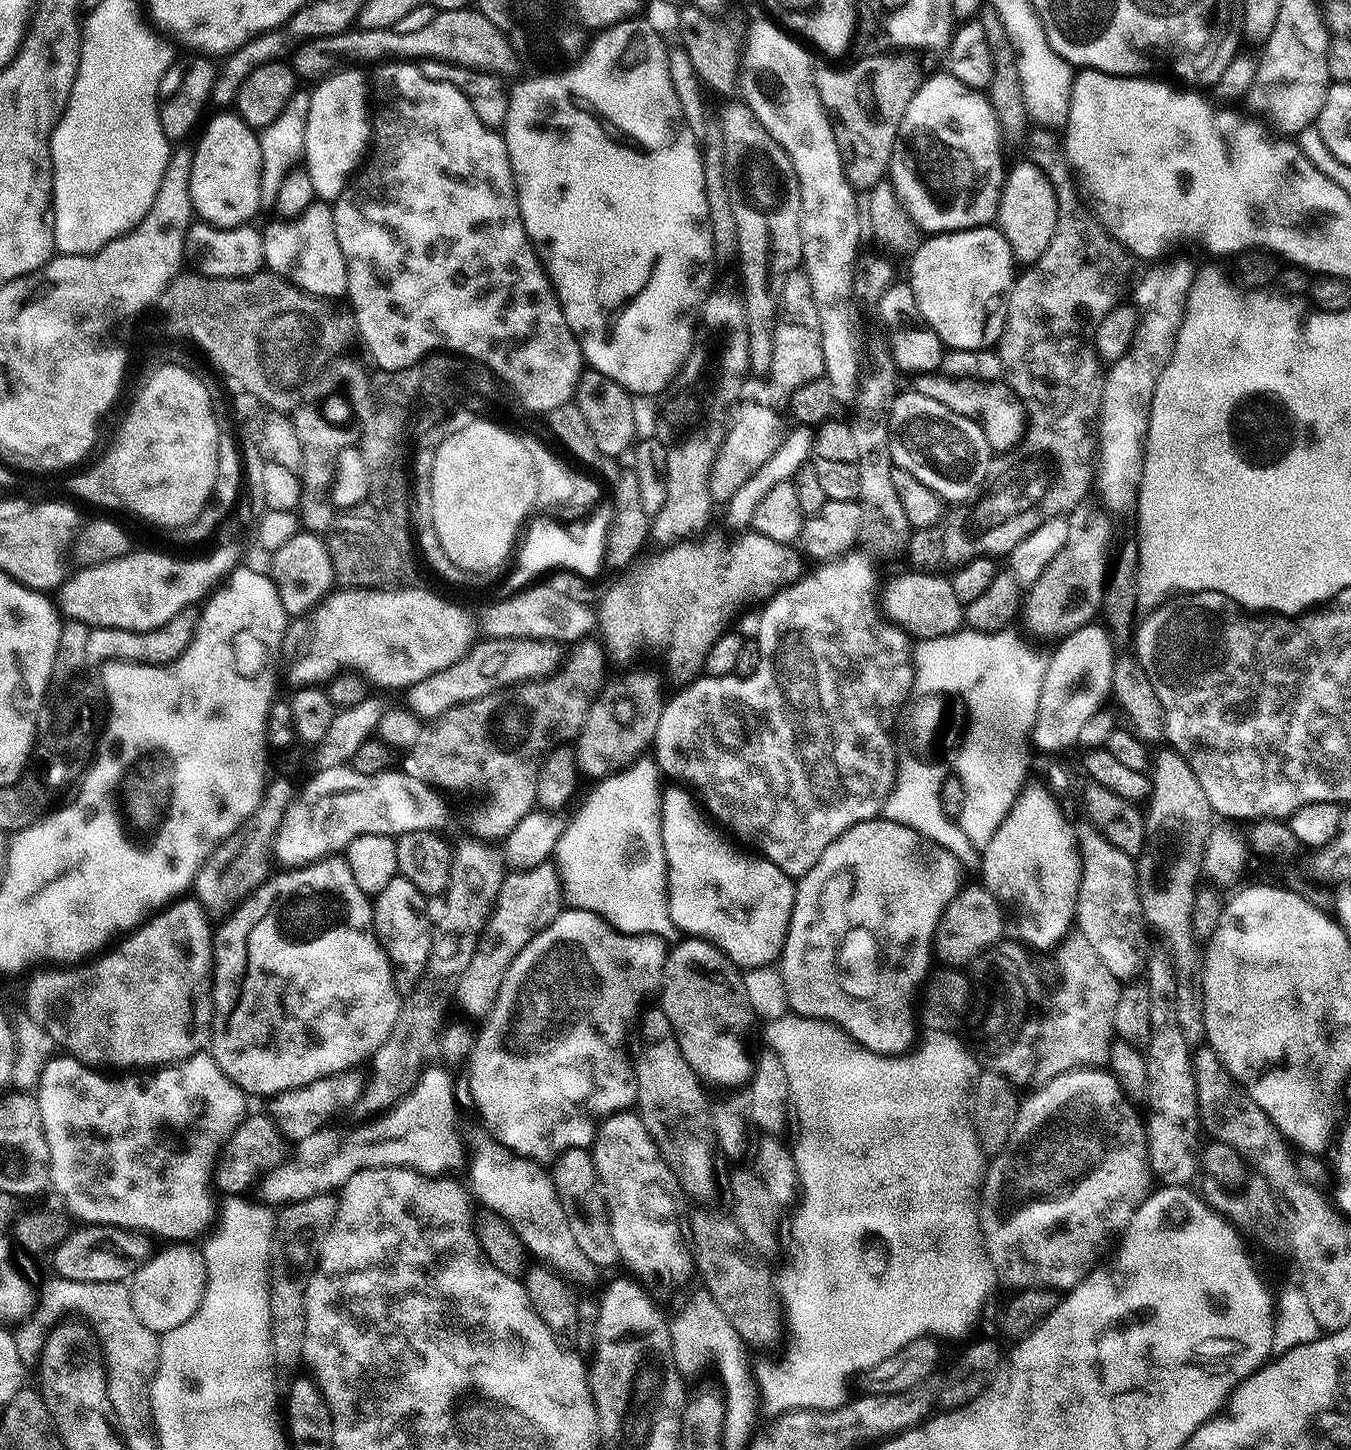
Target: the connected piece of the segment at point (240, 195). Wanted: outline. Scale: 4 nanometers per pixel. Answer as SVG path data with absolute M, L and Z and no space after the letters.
M220 110L217 116L203 125L199 133L200 141L194 144L192 151L192 169L190 170L190 198L192 211L203 223L213 224L215 228L238 228L249 223L248 220L259 208L260 175L262 174L262 150L257 129L248 125L240 115L232 110Z

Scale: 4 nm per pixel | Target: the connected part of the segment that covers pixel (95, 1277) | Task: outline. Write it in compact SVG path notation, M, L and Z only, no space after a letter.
M84 1224L69 1233L51 1253L50 1259L60 1275L57 1277L64 1280L124 1282L131 1277L141 1262L148 1259L153 1251L151 1242L153 1243L151 1239L141 1238L135 1231L117 1228L115 1224Z

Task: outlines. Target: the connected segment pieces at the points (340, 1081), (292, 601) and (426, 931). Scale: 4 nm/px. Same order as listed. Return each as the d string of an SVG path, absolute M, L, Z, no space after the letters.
M356 1070L339 1072L333 1076L323 1076L318 1078L318 1082L310 1082L306 1086L286 1089L284 1092L278 1092L267 1101L267 1115L272 1117L276 1124L276 1129L285 1141L295 1142L302 1138L310 1138L310 1134L319 1132L321 1128L329 1123L328 1120L335 1112L343 1107L350 1108L355 1105L363 1091L366 1083L363 1075Z
M299 530L288 542L278 546L271 556L270 575L278 590L278 598L282 598L282 606L288 611L289 617L303 617L333 591L334 577L328 546L317 533Z
M397 874L386 890L382 890L374 898L372 905L372 921L376 936L384 953L388 956L393 969L398 973L401 981L415 982L424 973L426 958L430 958L430 946L432 945L433 917L428 917L429 901L420 892L418 886L403 875Z

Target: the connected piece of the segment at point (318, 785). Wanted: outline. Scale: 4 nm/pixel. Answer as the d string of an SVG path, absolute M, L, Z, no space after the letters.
M345 766L319 770L304 784L304 789L293 795L288 808L282 814L282 820L272 839L271 855L284 870L304 868L307 864L315 864L325 856L343 853L354 838L362 834L382 834L393 838L400 837L410 831L436 830L444 820L444 804L440 801L441 793L430 785L410 778L404 771L385 770L374 774L362 774L355 767Z

